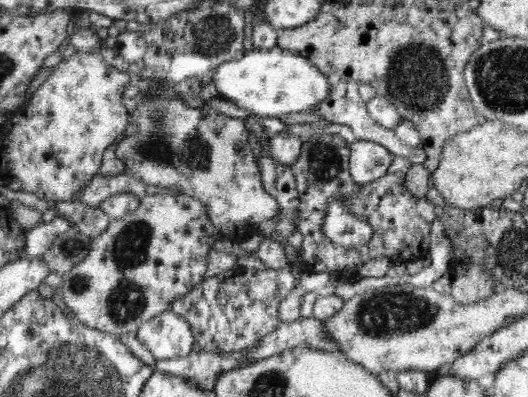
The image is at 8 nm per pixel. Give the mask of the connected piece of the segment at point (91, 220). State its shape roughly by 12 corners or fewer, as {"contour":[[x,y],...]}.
{"contour":[[57,202],[58,211],[76,229],[95,238],[112,219],[99,207]]}

